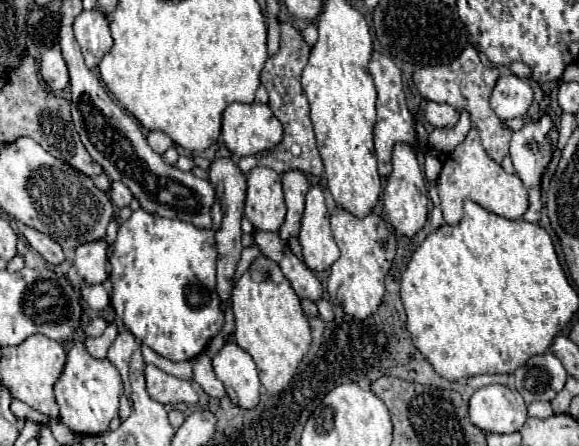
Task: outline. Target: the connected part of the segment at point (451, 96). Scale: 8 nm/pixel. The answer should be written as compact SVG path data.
M467 46L457 60L453 60L451 64L443 64L443 66L425 66L421 70L417 70L413 74L413 84L419 90L419 94L427 100L433 102L445 102L451 104L455 110L467 110L471 114L473 124L477 126L477 130L481 132L481 142L485 146L485 152L495 160L501 162L503 156L507 154L509 148L509 140L511 140L511 130L501 126L501 120L495 116L495 112L489 106L489 96L491 90L495 86L499 78L499 70L497 68L487 68L481 64L479 60L479 52L473 46Z

